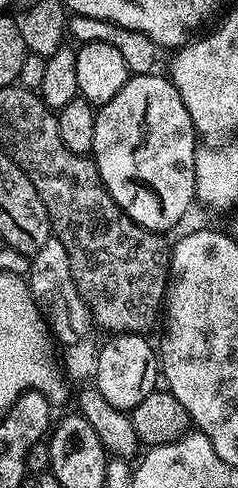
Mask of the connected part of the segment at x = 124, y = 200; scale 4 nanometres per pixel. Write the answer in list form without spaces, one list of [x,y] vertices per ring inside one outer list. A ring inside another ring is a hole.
[[[161,73],[153,74],[135,74],[124,84],[124,88],[120,88],[120,92],[116,92],[116,96],[112,96],[112,100],[105,102],[103,106],[97,107],[98,115],[96,116],[96,140],[94,141],[94,153],[92,155],[94,163],[98,165],[98,171],[102,177],[102,182],[106,186],[107,192],[112,196],[112,200],[116,200],[118,205],[125,214],[128,215],[133,222],[140,224],[145,230],[153,230],[155,232],[167,232],[186,213],[190,210],[190,205],[195,205],[194,196],[194,152],[196,149],[196,131],[192,124],[192,116],[188,116],[188,108],[184,108],[184,100],[180,96],[180,92],[170,81],[169,77],[163,76]]]

